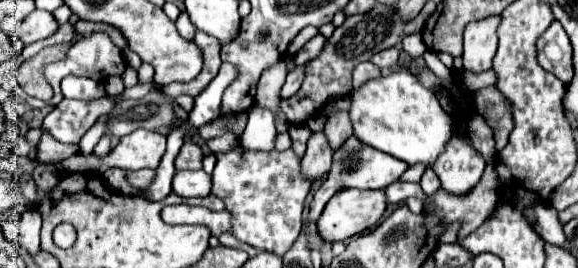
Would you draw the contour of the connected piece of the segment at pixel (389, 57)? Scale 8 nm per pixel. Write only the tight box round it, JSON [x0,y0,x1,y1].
[372,48,400,68]

